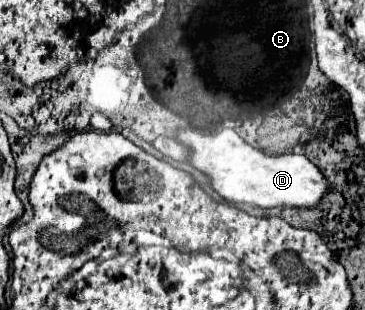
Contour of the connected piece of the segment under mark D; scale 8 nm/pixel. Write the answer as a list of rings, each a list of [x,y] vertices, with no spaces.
[[[178,130],[176,138],[190,146],[190,164],[204,172],[212,180],[214,190],[232,204],[252,204],[258,208],[316,208],[328,194],[328,178],[304,154],[268,156],[244,142],[234,130],[222,130],[218,134]]]

